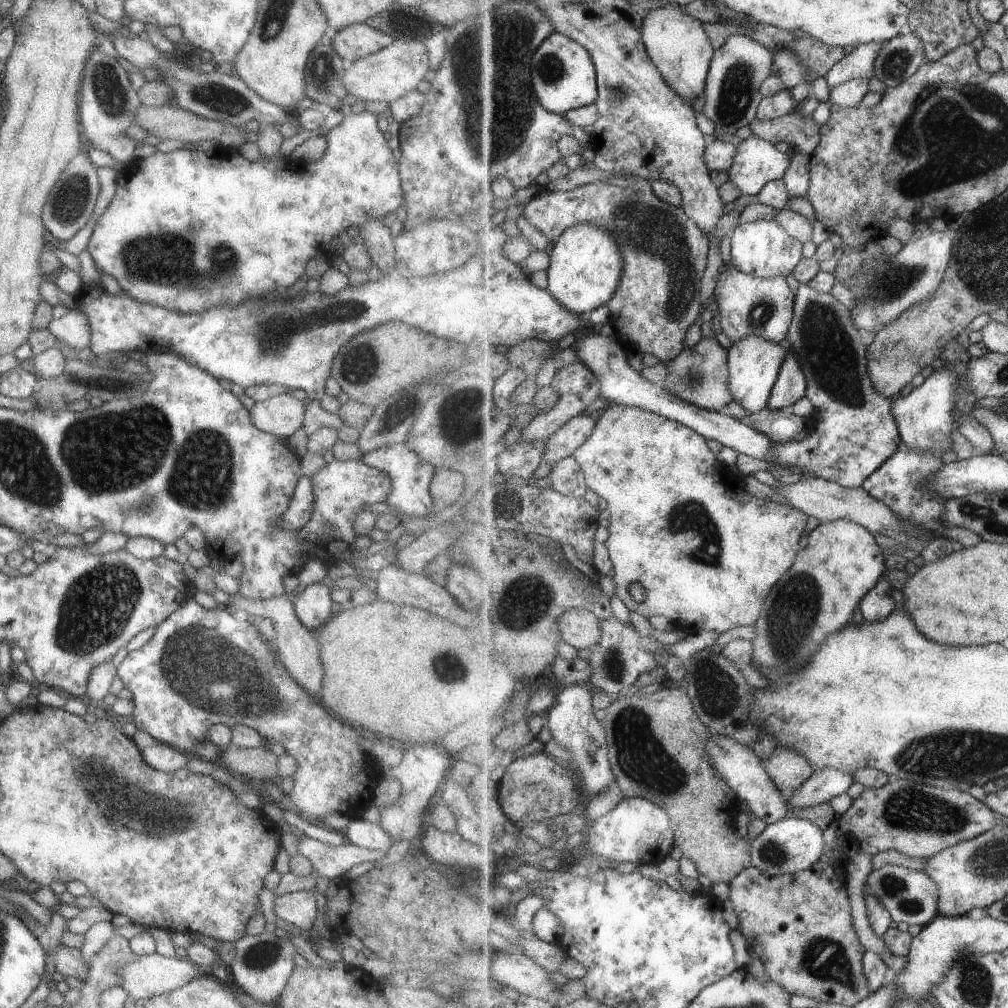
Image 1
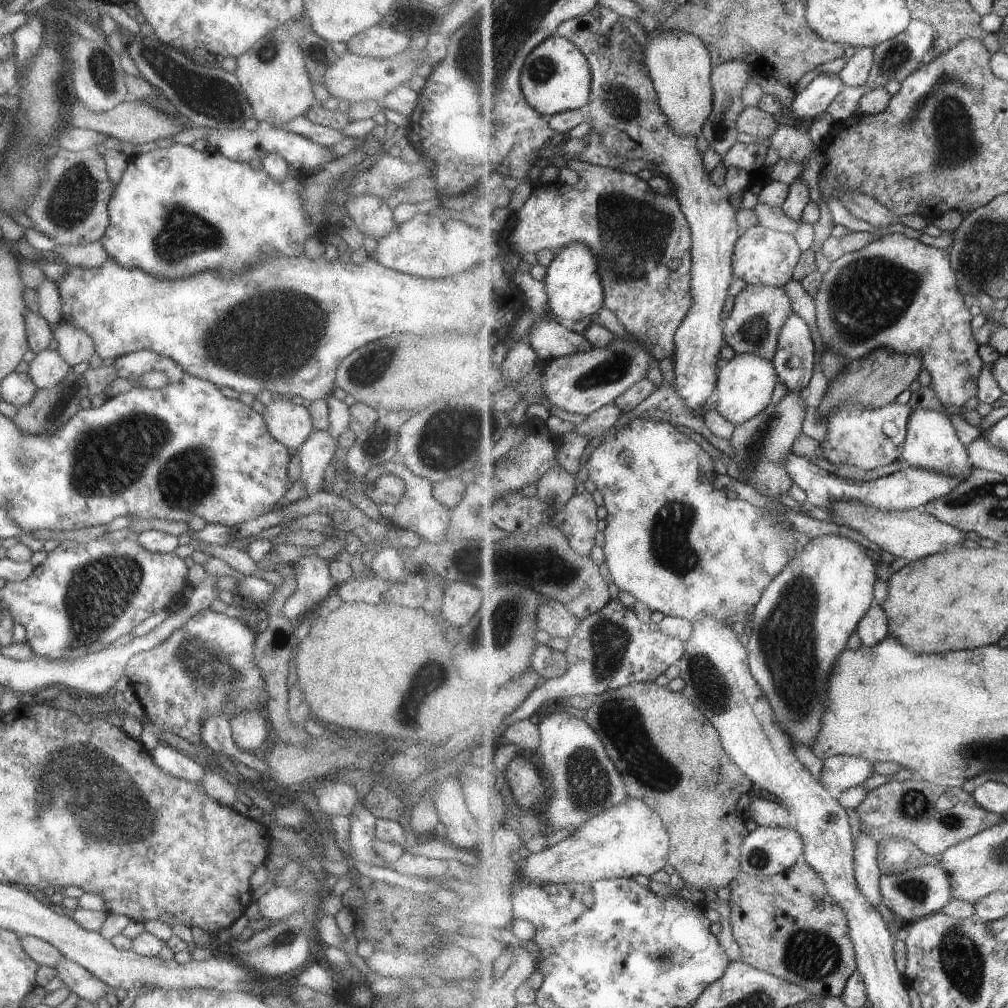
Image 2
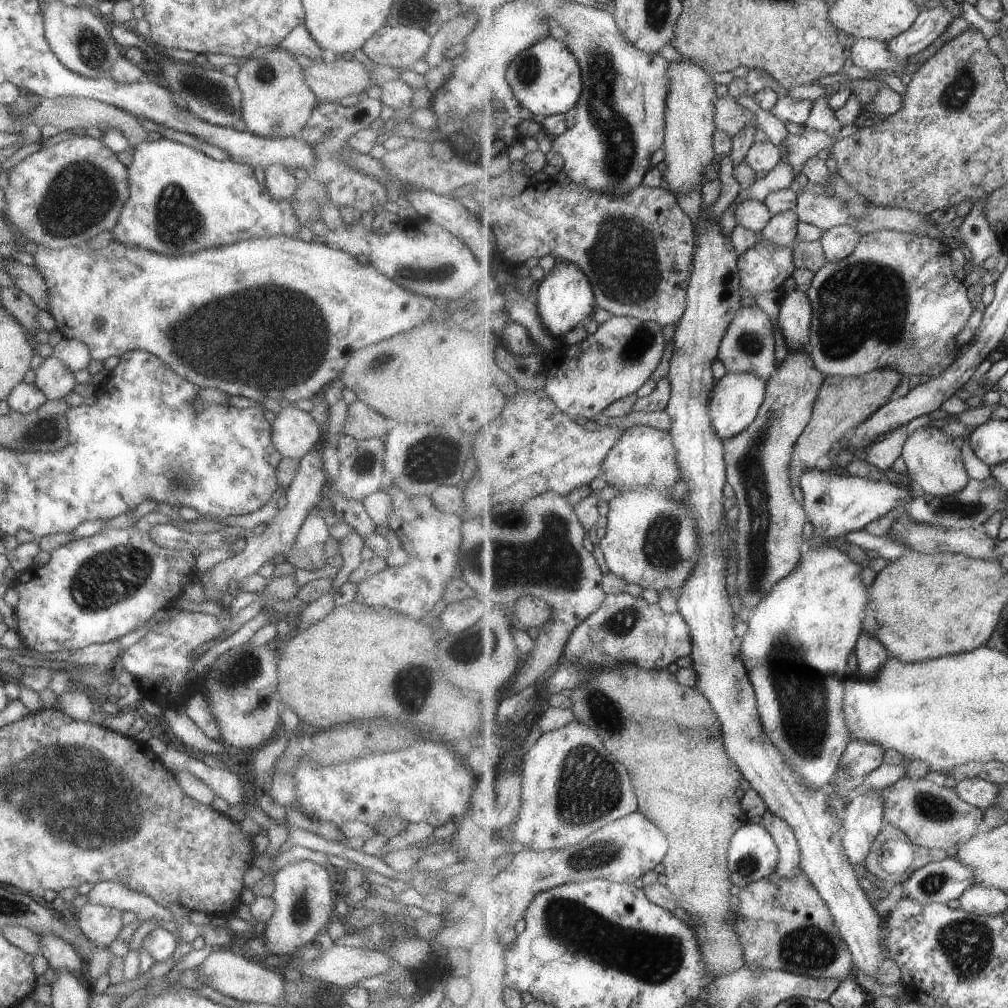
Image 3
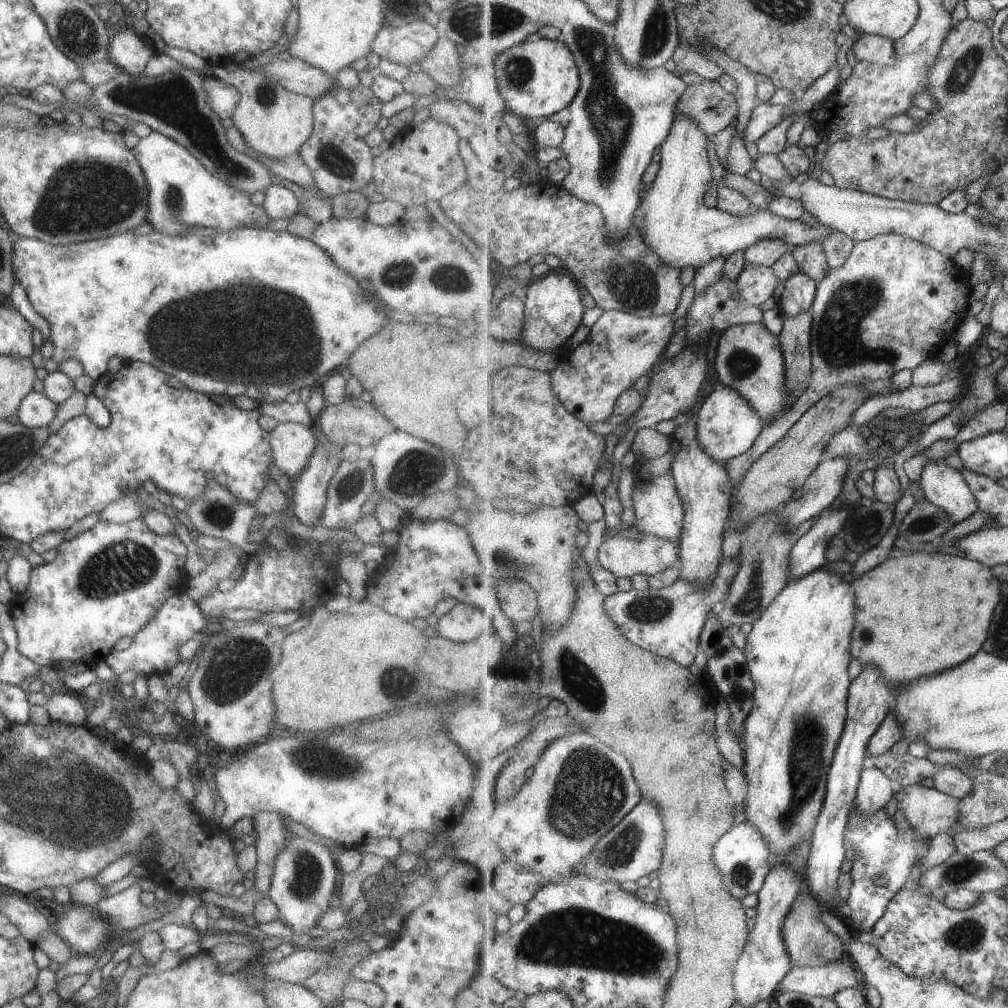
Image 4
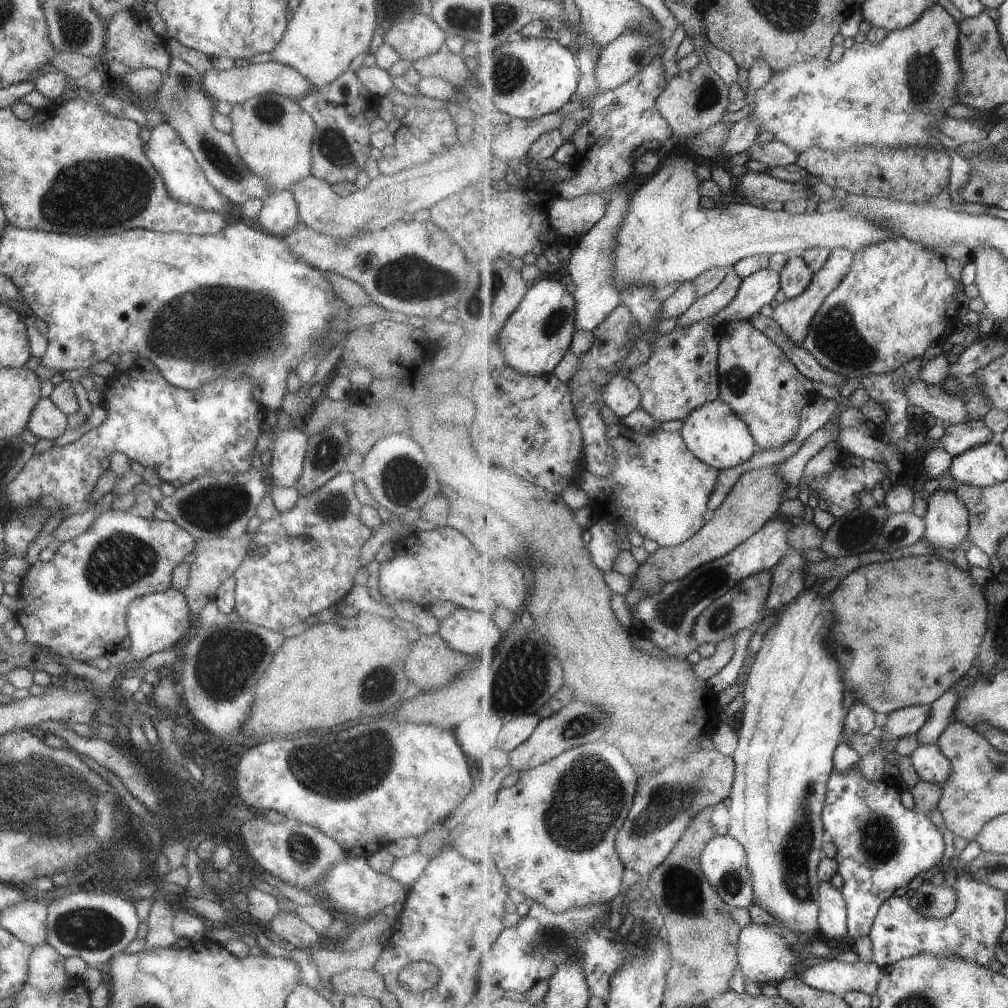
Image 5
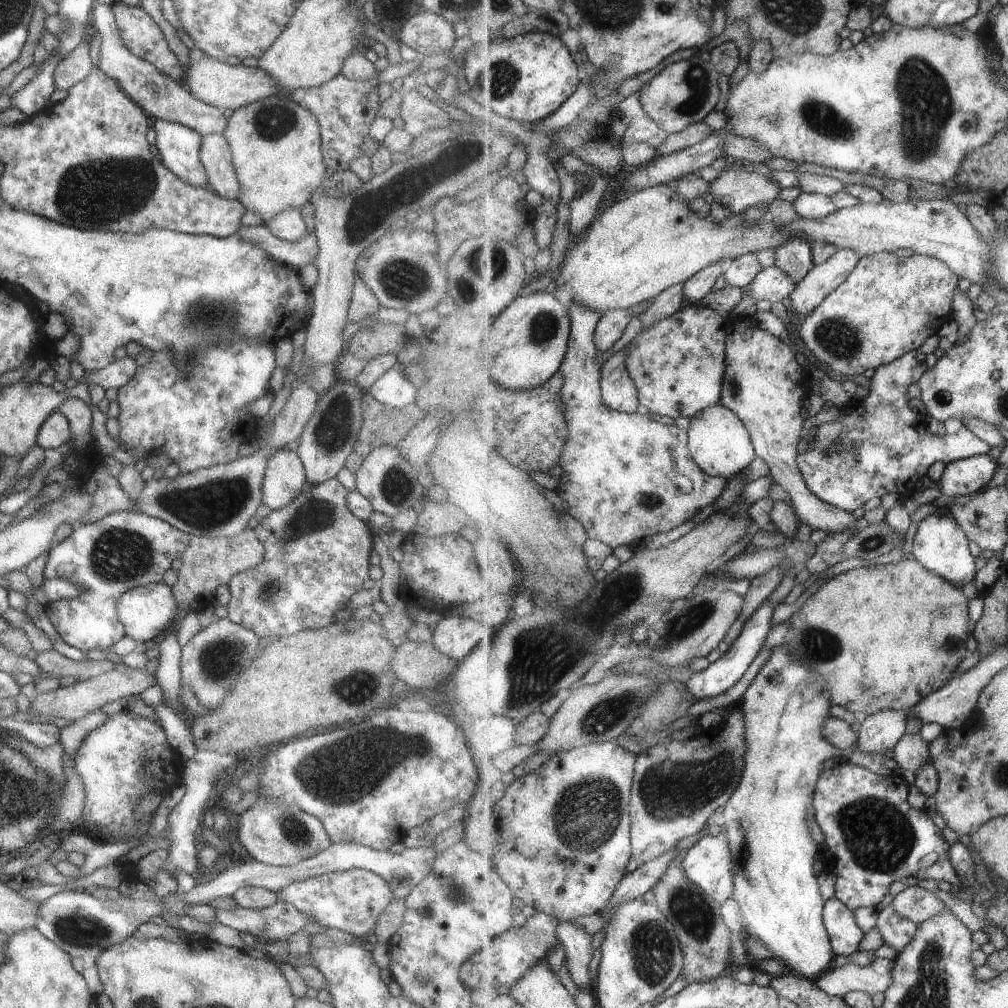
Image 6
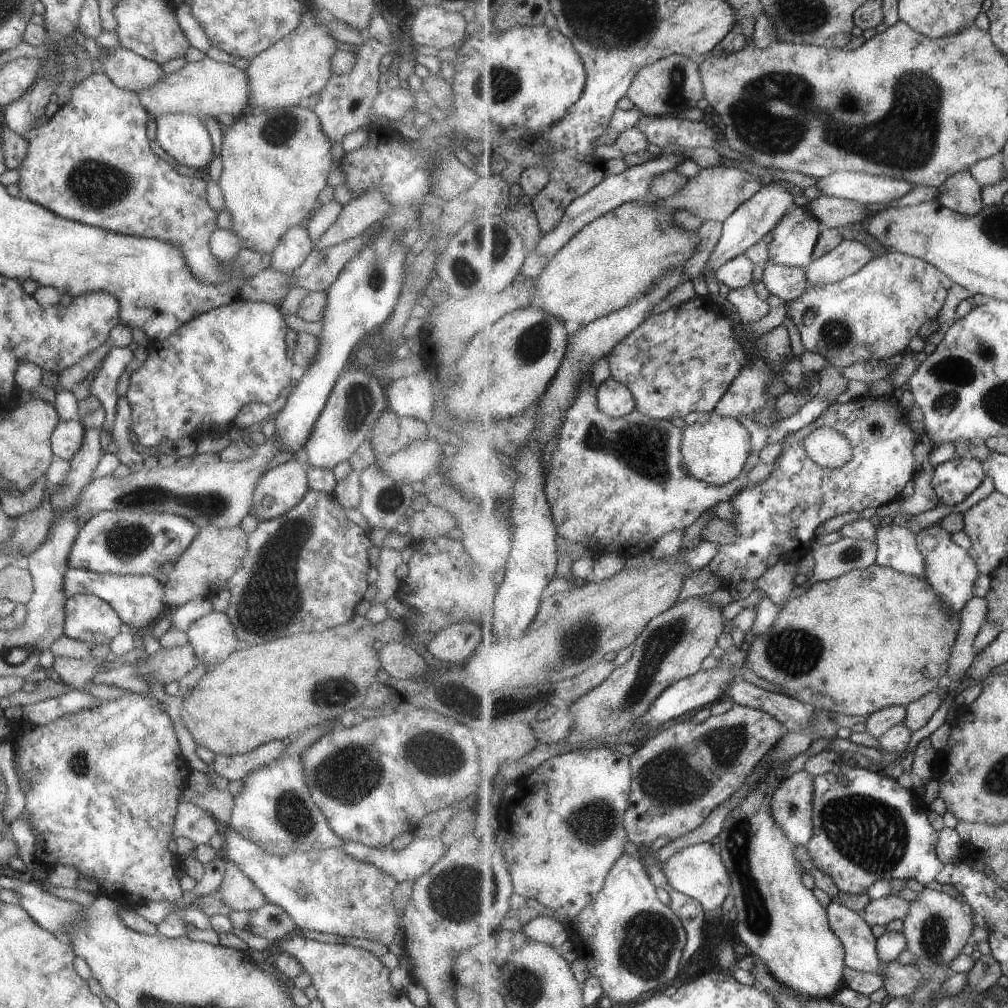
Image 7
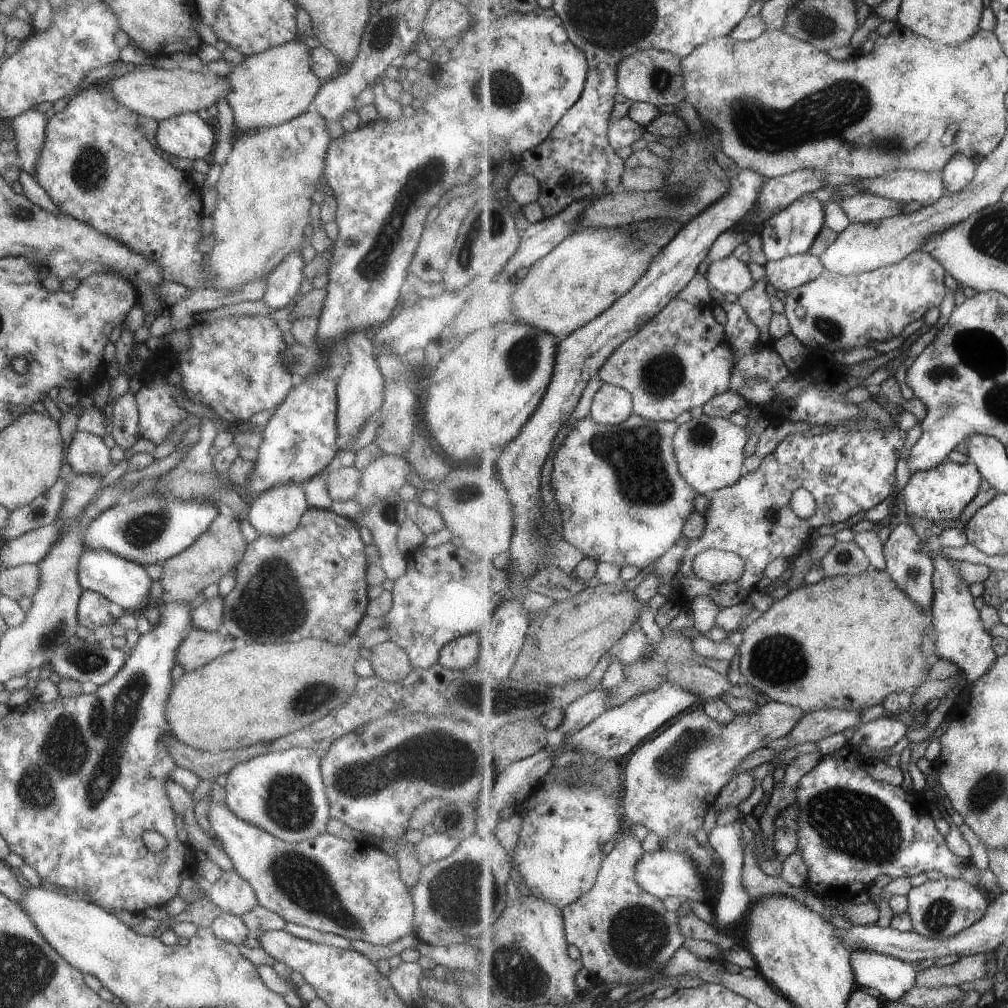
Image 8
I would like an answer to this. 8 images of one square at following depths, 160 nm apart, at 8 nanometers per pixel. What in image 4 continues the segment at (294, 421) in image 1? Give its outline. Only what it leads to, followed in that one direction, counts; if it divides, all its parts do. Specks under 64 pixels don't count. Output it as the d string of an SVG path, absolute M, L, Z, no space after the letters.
M282 422L268 432L272 464L291 481L301 472L320 438L313 426Z

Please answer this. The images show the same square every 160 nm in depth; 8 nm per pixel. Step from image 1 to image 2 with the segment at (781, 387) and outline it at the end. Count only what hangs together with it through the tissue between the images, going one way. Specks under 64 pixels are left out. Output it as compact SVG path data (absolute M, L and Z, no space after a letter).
M792 312L779 335L778 352L774 365L778 377L789 393L806 393L813 380L817 346L813 342L811 328L801 316Z

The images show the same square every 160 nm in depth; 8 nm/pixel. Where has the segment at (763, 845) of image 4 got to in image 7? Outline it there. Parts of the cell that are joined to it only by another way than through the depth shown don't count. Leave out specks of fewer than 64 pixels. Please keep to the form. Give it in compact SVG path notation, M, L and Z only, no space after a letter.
M700 843L681 848L662 867L667 884L673 890L697 900L705 911L722 908L727 896L732 892L732 879L717 847L716 844Z

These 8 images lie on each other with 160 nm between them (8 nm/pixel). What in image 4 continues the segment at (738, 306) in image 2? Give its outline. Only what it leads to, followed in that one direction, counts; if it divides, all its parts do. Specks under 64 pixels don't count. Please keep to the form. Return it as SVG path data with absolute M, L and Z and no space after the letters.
M741 323L728 328L716 348L715 369L718 384L736 388L755 407L764 422L779 418L794 402L794 395L786 386L786 358L779 336L767 330L764 323Z

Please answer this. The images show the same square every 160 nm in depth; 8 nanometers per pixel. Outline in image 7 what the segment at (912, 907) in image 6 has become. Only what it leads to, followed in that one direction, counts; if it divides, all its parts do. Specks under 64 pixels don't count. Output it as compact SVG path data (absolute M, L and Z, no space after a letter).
M890 894L878 900L870 900L869 904L861 911L865 922L871 927L876 925L888 926L895 920L904 920L909 914L911 902L905 900L901 894Z

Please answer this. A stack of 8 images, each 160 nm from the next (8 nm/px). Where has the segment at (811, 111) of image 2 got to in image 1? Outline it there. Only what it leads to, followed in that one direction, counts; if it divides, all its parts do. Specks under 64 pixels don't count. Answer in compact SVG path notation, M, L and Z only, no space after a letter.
M873 41L854 47L825 76L829 89L851 79L870 79L874 76L874 66L885 41Z

